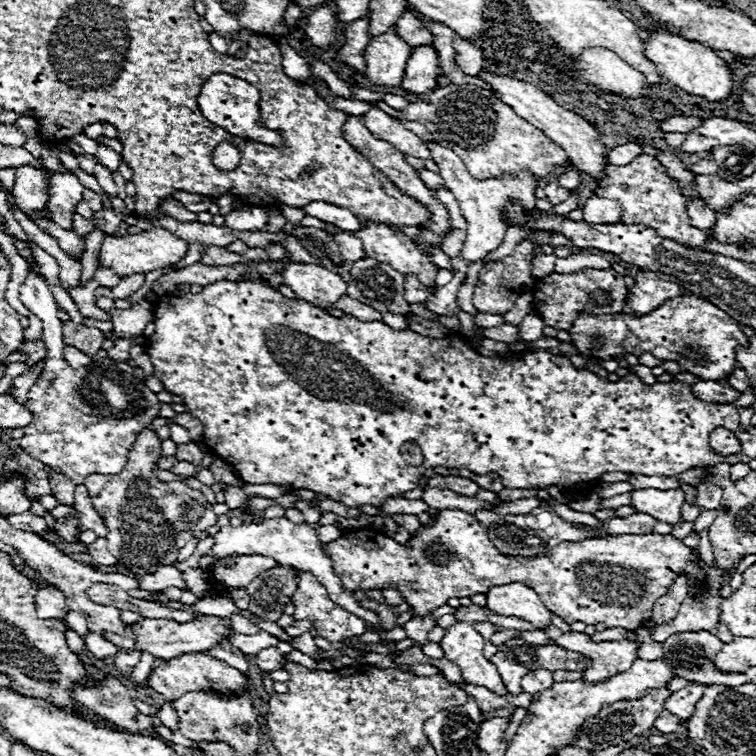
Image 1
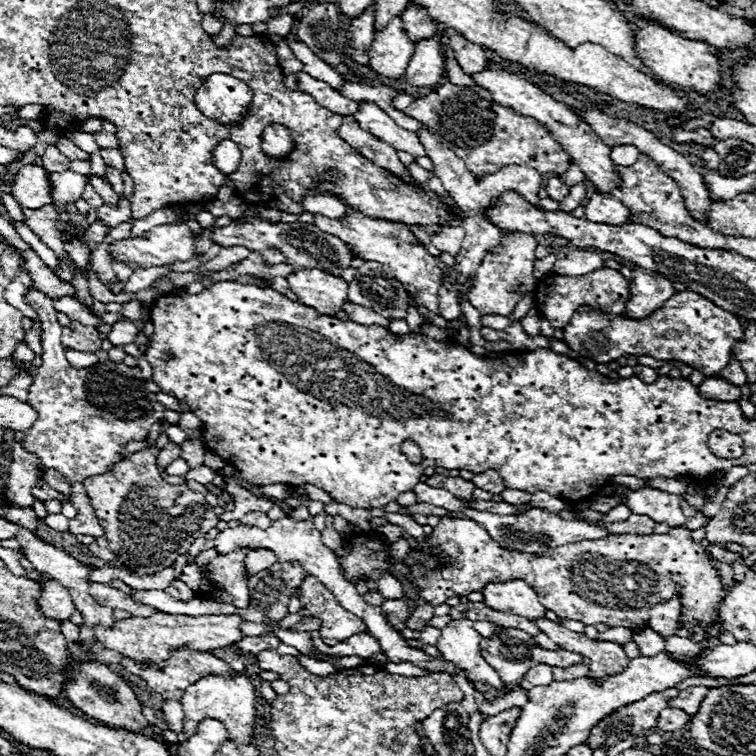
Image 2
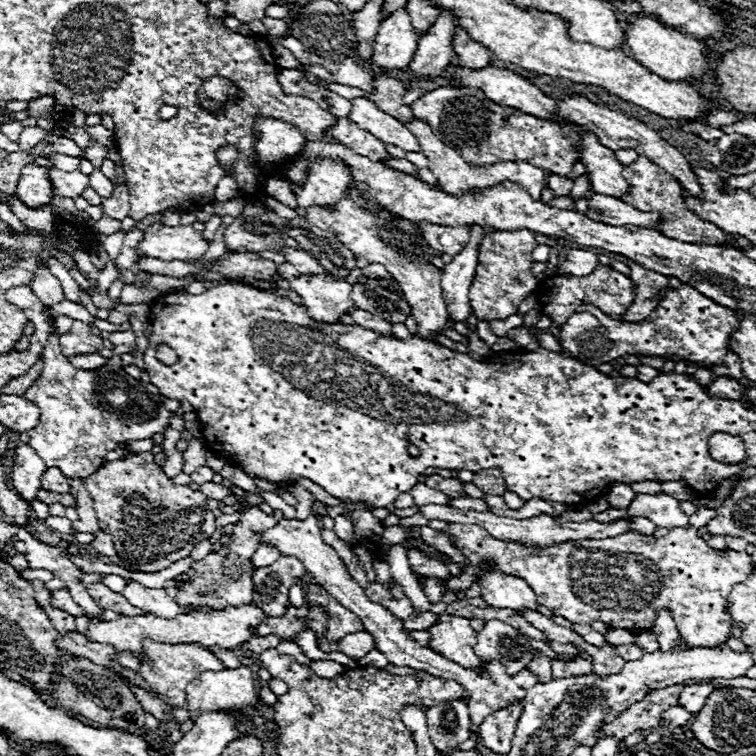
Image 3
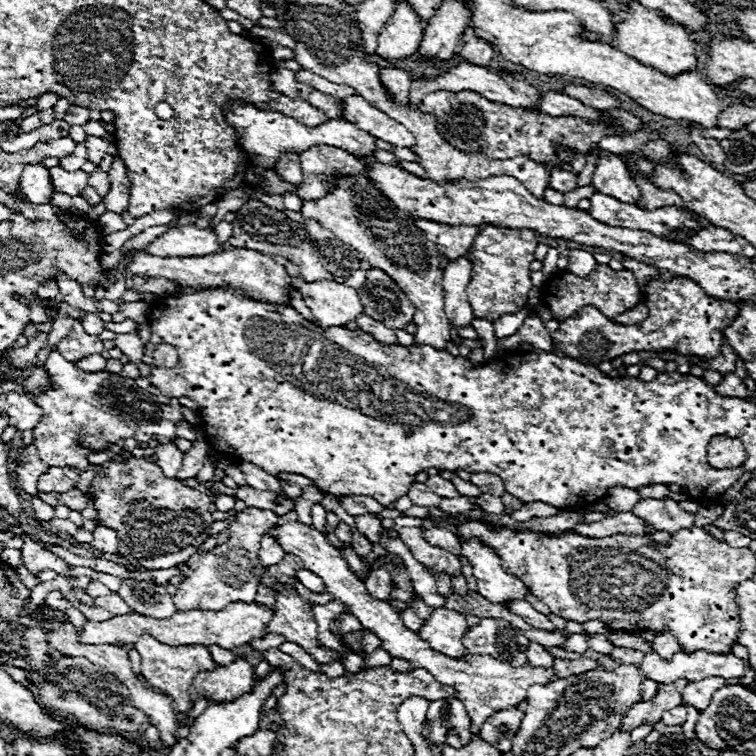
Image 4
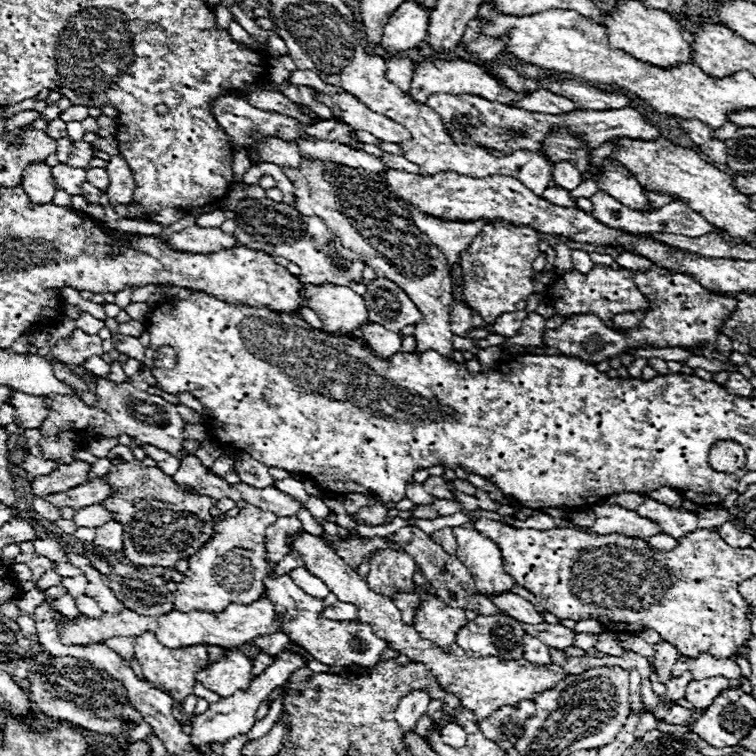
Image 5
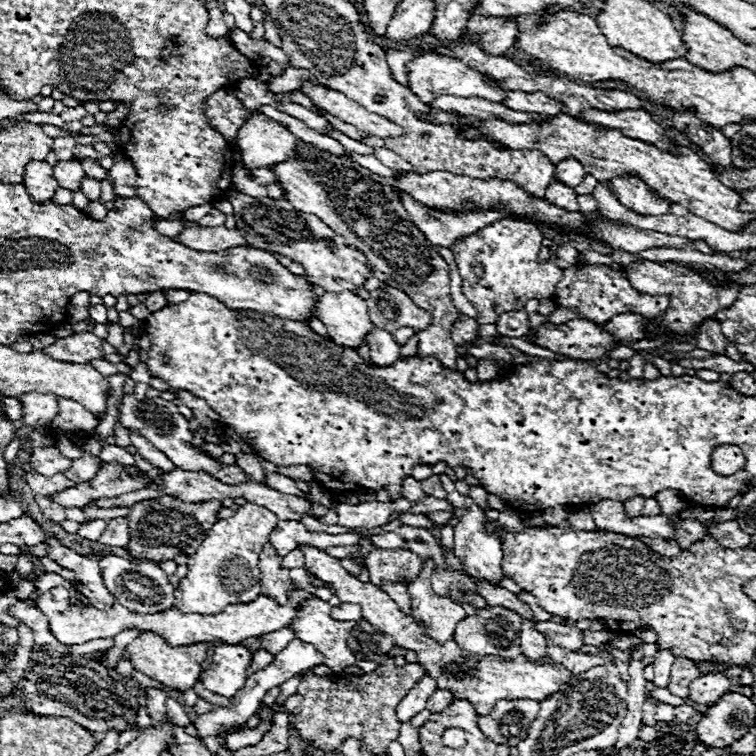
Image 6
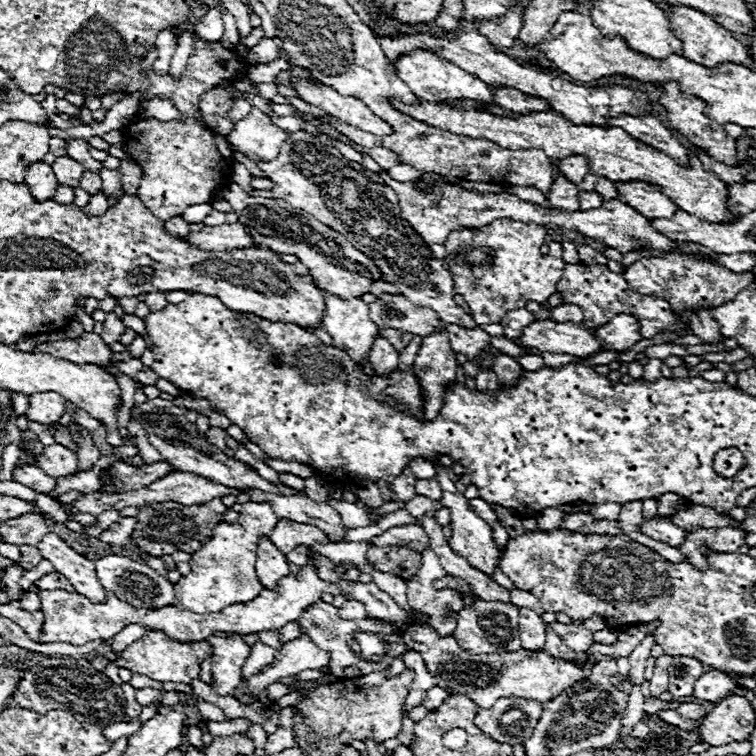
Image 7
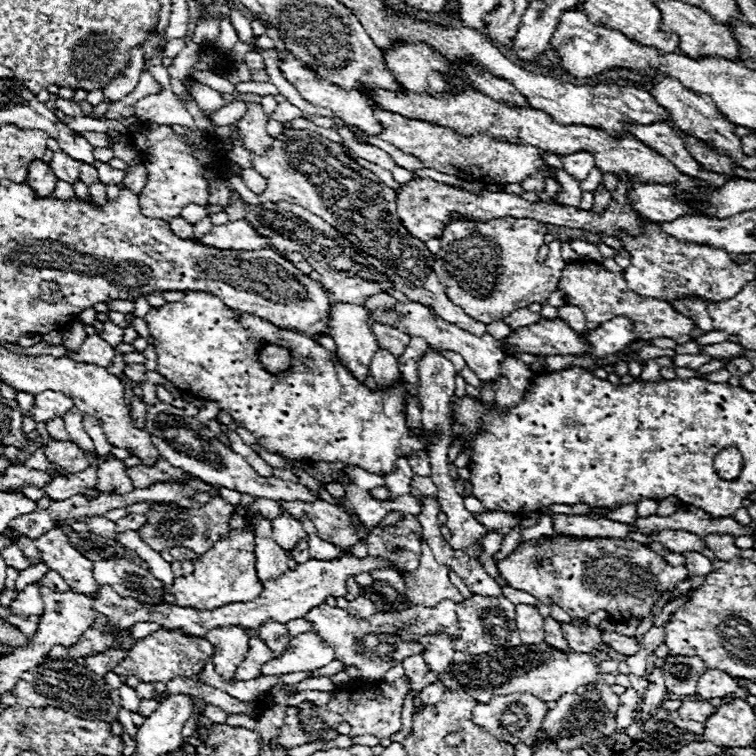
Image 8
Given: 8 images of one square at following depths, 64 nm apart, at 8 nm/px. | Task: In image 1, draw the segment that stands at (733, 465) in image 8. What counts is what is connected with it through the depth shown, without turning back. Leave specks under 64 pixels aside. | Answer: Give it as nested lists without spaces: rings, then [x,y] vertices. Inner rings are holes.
[[[714,428],[714,432],[710,432],[710,444],[714,448],[714,452],[720,454],[736,454],[740,450],[740,440],[724,428]]]

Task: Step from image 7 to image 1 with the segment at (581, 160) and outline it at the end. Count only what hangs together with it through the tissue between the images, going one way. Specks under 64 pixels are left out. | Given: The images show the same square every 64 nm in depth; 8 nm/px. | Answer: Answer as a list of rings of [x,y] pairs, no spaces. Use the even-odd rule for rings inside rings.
[[[550,182],[550,184],[544,188],[544,192],[546,192],[548,202],[552,202],[552,204],[560,204],[560,202],[564,202],[564,200],[570,196],[570,190],[558,186],[556,182]]]

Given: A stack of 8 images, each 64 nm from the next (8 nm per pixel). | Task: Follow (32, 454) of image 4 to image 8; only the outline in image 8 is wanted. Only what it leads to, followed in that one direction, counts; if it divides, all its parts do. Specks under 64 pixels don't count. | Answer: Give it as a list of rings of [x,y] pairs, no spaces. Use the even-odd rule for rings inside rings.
[[[52,440],[50,444],[44,446],[44,454],[48,460],[52,460],[54,464],[58,464],[62,470],[66,472],[84,472],[86,468],[90,468],[92,464],[96,464],[98,456],[86,456],[86,452],[72,440],[68,442],[60,442],[60,440]]]

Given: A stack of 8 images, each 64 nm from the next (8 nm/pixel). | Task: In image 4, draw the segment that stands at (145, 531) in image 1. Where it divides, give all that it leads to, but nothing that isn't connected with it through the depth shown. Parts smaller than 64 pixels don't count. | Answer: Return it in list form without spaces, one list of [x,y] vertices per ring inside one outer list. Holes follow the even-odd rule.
[[[130,458],[124,462],[108,462],[102,472],[96,474],[92,480],[92,488],[98,490],[96,494],[96,510],[98,518],[104,526],[110,526],[118,532],[118,554],[124,556],[132,566],[158,570],[158,568],[172,568],[186,562],[198,548],[208,540],[212,532],[212,512],[208,510],[214,502],[208,494],[202,494],[194,488],[180,484],[176,478],[166,478],[160,466],[148,462],[148,458]]]

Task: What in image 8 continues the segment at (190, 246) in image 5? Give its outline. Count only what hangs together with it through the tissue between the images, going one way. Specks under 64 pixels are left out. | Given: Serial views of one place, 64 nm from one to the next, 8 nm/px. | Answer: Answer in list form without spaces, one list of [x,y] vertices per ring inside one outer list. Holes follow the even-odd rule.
[[[248,220],[214,226],[200,242],[220,250],[262,250],[270,246],[270,238],[262,236]]]

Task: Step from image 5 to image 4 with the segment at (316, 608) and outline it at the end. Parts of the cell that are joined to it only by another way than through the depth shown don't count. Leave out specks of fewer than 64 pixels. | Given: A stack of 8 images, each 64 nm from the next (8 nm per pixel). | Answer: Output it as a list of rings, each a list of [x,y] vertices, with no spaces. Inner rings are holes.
[[[290,578],[290,580],[284,584],[284,588],[278,590],[276,606],[274,606],[274,616],[272,616],[270,624],[268,624],[268,632],[282,634],[288,642],[300,644],[300,646],[302,646],[306,652],[310,652],[310,654],[314,656],[314,660],[320,662],[320,664],[328,664],[328,662],[332,662],[332,660],[342,660],[342,656],[352,654],[352,648],[346,646],[344,642],[340,642],[340,650],[326,650],[326,648],[320,646],[320,640],[318,640],[318,624],[316,624],[316,620],[314,620],[314,616],[312,616],[312,608],[316,606],[316,602],[306,604],[306,602],[302,600],[302,596],[292,590],[292,584],[294,584],[294,580]],[[364,630],[362,632],[362,652],[360,652],[360,656],[368,656],[368,654],[372,654],[378,648],[380,648],[380,640],[372,632]]]

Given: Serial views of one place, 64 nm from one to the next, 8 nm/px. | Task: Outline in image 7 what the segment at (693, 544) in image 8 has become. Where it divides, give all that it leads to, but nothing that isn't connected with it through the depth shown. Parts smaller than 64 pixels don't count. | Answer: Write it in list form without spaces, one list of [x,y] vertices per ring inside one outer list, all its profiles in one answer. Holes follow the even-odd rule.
[[[652,518],[652,520],[644,520],[640,524],[640,530],[658,540],[658,542],[664,542],[668,546],[674,546],[674,548],[680,548],[684,542],[686,542],[686,532],[678,526],[674,526],[672,522],[664,520],[664,518]]]

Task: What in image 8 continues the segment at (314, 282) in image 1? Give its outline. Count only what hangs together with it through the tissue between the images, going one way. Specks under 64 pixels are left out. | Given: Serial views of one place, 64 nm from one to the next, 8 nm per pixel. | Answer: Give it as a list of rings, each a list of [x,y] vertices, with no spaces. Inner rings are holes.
[[[334,302],[330,320],[330,336],[338,348],[336,356],[346,364],[350,374],[358,376],[358,382],[362,384],[366,382],[372,356],[378,350],[376,338],[370,332],[366,318],[368,310],[364,306]]]

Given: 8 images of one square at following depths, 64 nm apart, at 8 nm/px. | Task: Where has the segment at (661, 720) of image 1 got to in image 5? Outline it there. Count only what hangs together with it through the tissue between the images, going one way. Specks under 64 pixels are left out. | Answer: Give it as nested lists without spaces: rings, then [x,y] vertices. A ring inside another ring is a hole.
[[[672,706],[672,710],[666,714],[664,722],[668,722],[668,724],[686,724],[690,716],[692,716],[692,710],[688,710],[684,706]]]

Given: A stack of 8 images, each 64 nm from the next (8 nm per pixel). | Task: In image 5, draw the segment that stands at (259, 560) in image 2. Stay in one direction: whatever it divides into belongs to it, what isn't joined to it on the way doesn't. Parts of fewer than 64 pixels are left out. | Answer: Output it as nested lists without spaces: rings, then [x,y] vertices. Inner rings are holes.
[[[296,516],[276,520],[266,530],[266,554],[272,562],[280,562],[290,552],[288,540],[294,536],[294,532],[302,532],[302,524]]]

